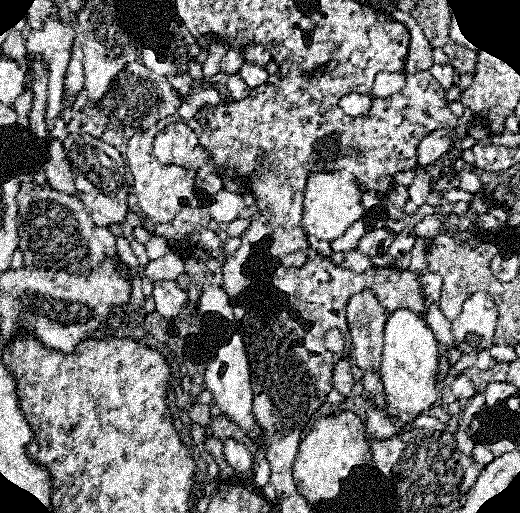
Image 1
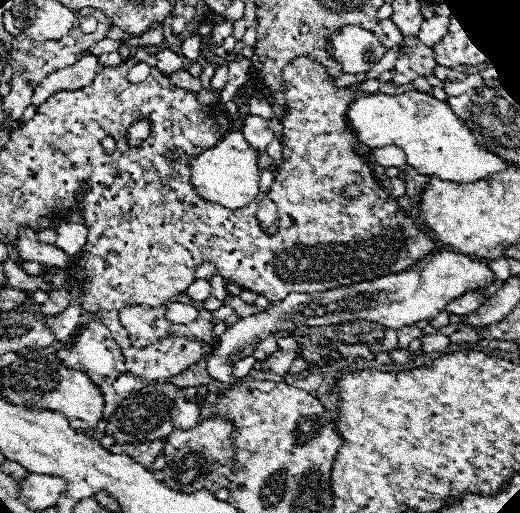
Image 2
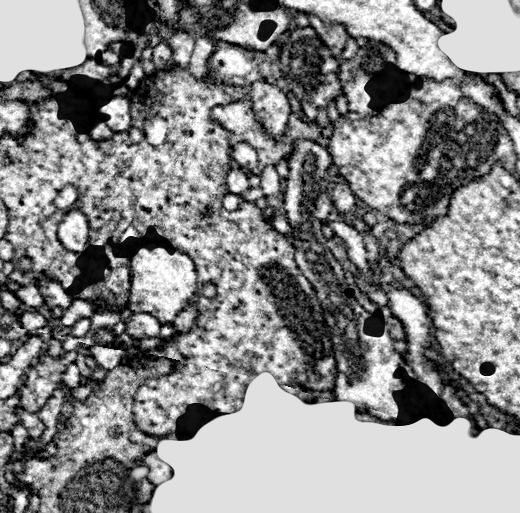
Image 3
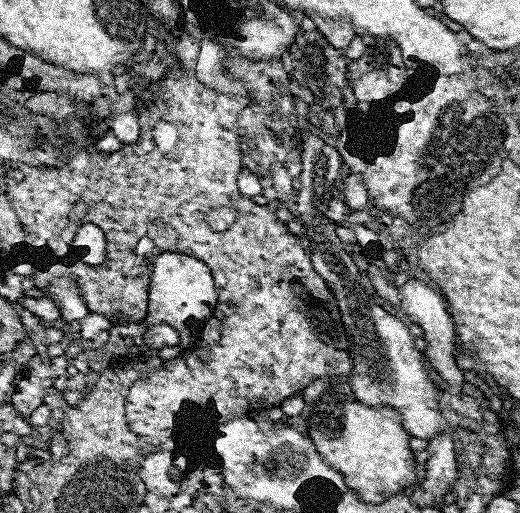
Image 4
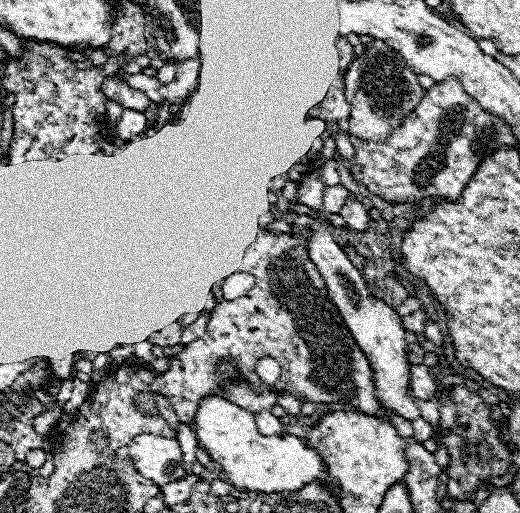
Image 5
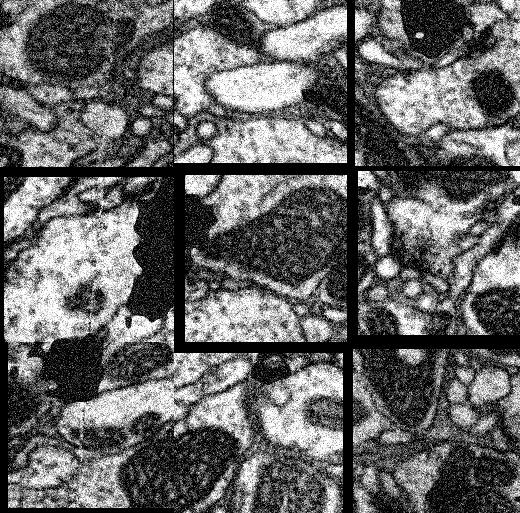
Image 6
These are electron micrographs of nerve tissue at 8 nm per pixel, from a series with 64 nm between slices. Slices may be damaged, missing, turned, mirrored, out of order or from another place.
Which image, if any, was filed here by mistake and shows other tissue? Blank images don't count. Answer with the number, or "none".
6

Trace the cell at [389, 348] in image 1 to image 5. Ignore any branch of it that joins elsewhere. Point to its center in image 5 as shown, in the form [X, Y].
[272, 465]

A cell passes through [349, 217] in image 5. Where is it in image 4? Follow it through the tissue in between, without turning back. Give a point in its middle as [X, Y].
[356, 194]

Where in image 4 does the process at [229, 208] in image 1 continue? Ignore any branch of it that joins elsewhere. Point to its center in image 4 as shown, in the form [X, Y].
[251, 186]

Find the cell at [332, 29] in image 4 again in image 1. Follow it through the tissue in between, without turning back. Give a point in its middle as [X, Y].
[59, 178]

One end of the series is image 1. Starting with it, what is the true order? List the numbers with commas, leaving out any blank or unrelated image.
1, 5, 2, 3, 4

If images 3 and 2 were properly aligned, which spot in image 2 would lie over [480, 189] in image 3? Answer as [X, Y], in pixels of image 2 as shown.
[347, 484]

